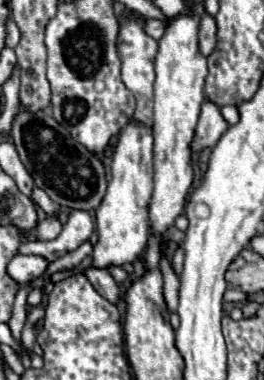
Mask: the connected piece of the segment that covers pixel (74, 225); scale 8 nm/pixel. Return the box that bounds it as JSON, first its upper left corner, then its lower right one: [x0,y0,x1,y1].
[20,211,94,263]

